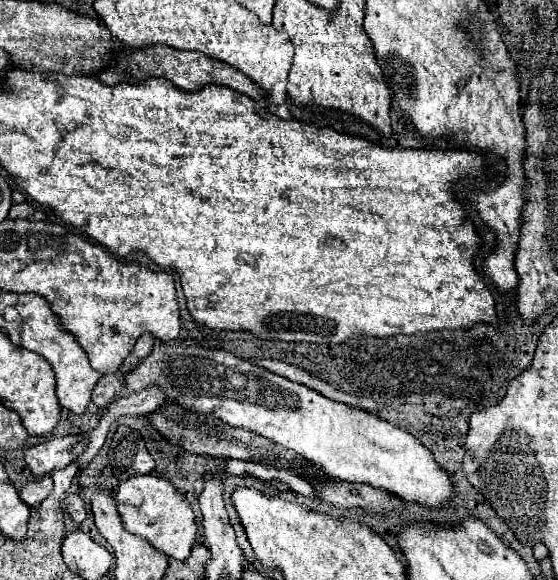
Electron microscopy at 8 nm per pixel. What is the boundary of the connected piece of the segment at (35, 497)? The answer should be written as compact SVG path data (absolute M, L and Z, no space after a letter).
M43 477L43 479L35 481L35 483L25 485L23 491L19 493L19 497L21 497L29 507L33 507L33 505L41 503L51 491L53 491L53 481L51 481L51 477Z

